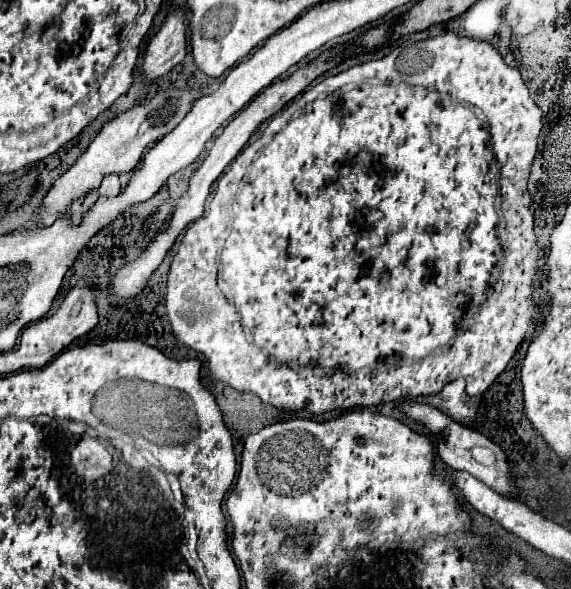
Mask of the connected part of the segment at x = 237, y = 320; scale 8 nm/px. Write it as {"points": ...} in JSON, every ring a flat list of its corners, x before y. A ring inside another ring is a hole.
{"points":[[443,33,417,42,407,40,387,56,356,64,336,74,335,77,327,77,319,85,307,89,303,95,313,95,315,101,321,99,317,95,329,97,323,97,323,109,309,111,307,105,311,105,313,99,309,103,301,103,301,107,289,107,289,111,293,111,293,117,289,117,289,121,285,107,279,113,285,115,283,127,277,133,273,133,273,129,277,127,267,127,265,137,271,139,265,139,265,143,259,143,257,139,239,153,243,155,237,157,241,161,233,161,229,169,217,179,217,189,205,215,193,221,185,231,169,269,165,295,167,319,171,323,177,343,205,355,205,359,209,361,209,373,213,381,221,381,241,393,253,393,265,405,273,405,281,411,289,409,307,411,311,415,323,415,327,411,337,409,345,411,353,407,371,407,379,405,379,401,413,401,417,397,441,393,443,387,457,377,463,377,467,381,465,391,469,397,483,395,493,385,493,381,507,369,507,363,515,355,517,347,525,339,535,335,537,325,543,319,543,307,549,301,547,291,535,289,535,279,539,271,537,261,543,255,543,249,537,243,535,219,529,211,531,195,527,191,527,179,531,173,533,159,537,155,539,133,543,127,543,111,531,99,529,89,521,79,521,73,505,65,503,57,495,51,495,47,489,41,477,41,455,33],[369,255,377,255,375,259,385,257,385,261,373,263,375,259],[446,348,449,348,449,351,438,353]]}

